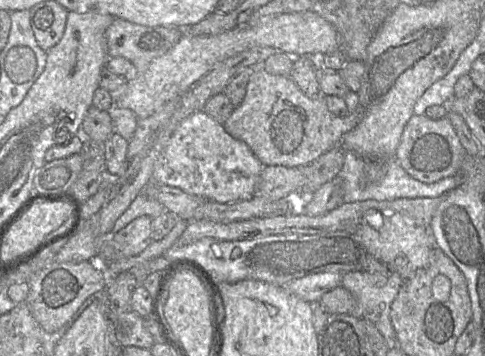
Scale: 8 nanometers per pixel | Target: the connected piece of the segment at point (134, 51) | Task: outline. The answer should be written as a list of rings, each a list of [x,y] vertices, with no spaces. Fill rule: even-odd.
[[[115,18],[105,32],[109,58],[128,59],[136,73],[146,71],[150,63],[166,54],[182,35],[178,27],[149,27],[121,18]]]

